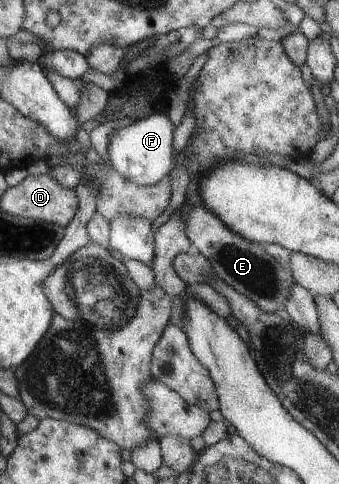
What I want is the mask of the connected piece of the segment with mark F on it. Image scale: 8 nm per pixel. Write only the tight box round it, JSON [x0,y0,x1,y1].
[107,110,173,186]

